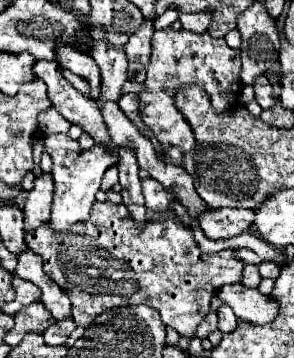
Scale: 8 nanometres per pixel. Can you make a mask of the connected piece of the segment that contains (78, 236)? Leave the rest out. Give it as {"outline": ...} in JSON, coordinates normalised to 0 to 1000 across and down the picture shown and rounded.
{"outline":[[[323,564],[310,587],[310,609],[296,620],[255,626],[221,648],[221,659],[180,659],[180,637],[167,626],[126,637],[126,648],[85,654],[85,682],[112,693],[146,721],[153,765],[194,788],[214,816],[241,832],[248,849],[248,894],[276,916],[303,916],[303,905],[371,860],[446,855],[446,849],[500,849],[548,877],[561,911],[582,911],[609,927],[609,939],[656,950],[670,911],[704,883],[711,838],[738,821],[765,793],[820,788],[827,771],[827,726],[799,715],[793,693],[697,709],[656,665],[656,642],[609,615],[554,615],[554,620],[493,620],[486,637],[446,609],[425,570],[384,564]]]}

